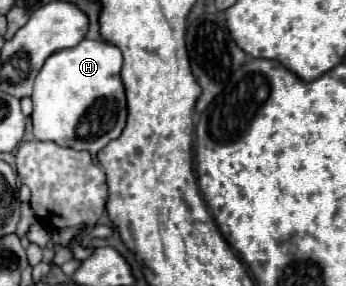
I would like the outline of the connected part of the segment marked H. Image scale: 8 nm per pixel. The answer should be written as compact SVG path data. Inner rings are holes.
M83 39L79 45L71 49L61 49L53 53L45 61L45 65L41 67L33 83L31 121L33 121L35 139L53 141L61 147L71 147L77 151L89 151L91 155L103 149L109 141L117 139L127 125L127 99L125 99L125 87L121 81L121 67L123 67L121 49L107 41Z

